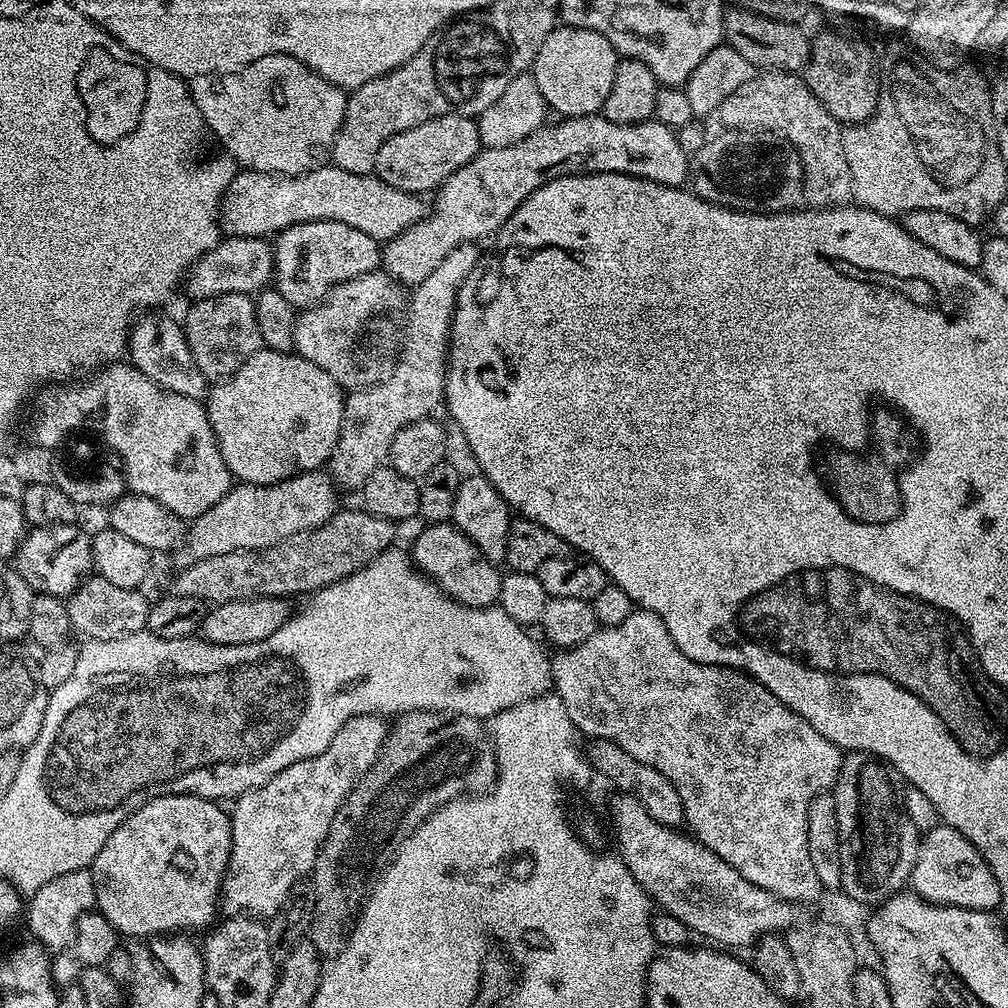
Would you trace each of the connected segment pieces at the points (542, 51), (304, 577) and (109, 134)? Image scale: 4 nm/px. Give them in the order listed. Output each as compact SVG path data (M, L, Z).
M557 26L542 42L536 57L532 59L531 74L534 82L538 82L538 90L542 90L542 98L549 109L557 111L562 118L570 116L594 116L603 109L606 98L610 94L610 86L614 86L614 74L618 63L618 53L602 34L589 28L569 28Z
M363 508L357 510L339 509L326 523L313 528L301 538L293 538L274 546L259 548L252 552L231 552L228 555L214 555L212 558L200 559L196 563L185 565L175 578L171 591L175 596L194 597L207 603L218 605L226 601L236 601L246 597L282 597L293 598L296 594L309 595L320 591L336 581L347 579L357 570L362 569L378 554L394 543L395 523L378 518Z
M94 50L85 55L80 65L76 85L87 112L87 132L99 144L113 144L122 139L136 128L145 113L150 78L143 65L128 60L114 58L104 50Z

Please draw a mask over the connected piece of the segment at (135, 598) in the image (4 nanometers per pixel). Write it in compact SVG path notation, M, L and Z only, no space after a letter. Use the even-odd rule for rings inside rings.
M95 574L89 575L80 587L67 597L71 627L80 631L88 640L113 640L118 636L129 636L132 632L142 632L148 627L148 609L150 600L143 596L143 591L135 588L114 586L106 578Z

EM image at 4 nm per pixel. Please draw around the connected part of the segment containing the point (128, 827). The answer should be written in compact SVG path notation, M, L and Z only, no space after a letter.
M171 792L169 796L156 796L132 809L108 835L90 867L96 891L96 908L121 937L151 938L184 930L180 928L204 930L217 919L216 896L218 900L232 849L232 822L229 813L220 808L223 807L215 800L185 792Z

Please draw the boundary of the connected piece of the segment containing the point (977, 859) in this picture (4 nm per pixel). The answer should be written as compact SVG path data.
M943 822L923 833L912 867L910 888L931 904L949 904L979 912L992 912L1002 904L1000 887L982 854L978 854L976 847L961 832Z

